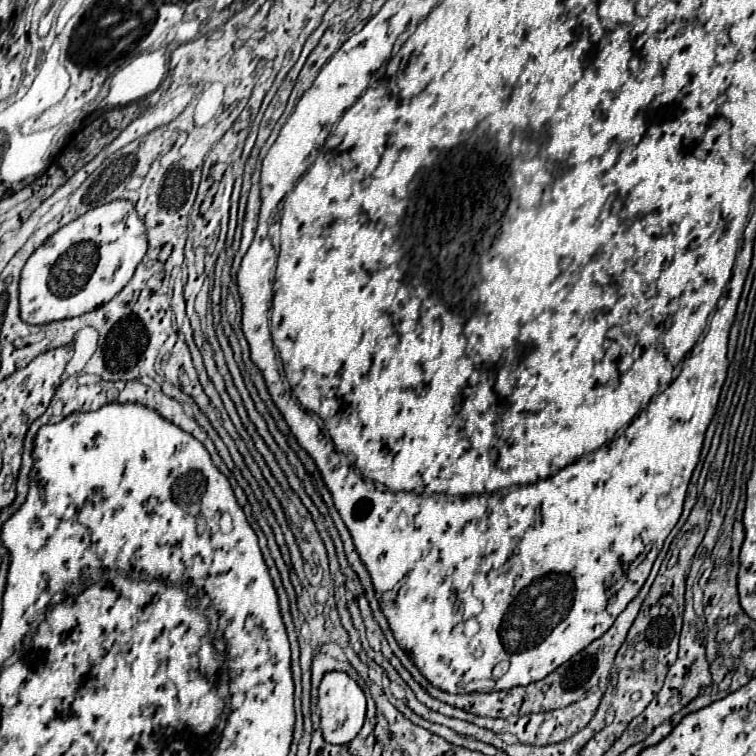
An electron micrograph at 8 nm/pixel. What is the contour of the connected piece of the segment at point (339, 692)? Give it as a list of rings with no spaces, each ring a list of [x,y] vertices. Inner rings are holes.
[[[337,670],[325,672],[325,676],[317,688],[317,706],[319,706],[319,714],[321,714],[321,732],[329,744],[351,742],[357,736],[359,728],[363,726],[365,694],[359,688],[359,684],[345,672],[337,672]]]

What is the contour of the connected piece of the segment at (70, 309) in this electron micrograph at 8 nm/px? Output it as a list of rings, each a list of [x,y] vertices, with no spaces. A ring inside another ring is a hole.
[[[113,200],[87,210],[51,234],[25,262],[19,282],[21,320],[49,324],[107,304],[127,286],[145,252],[145,224],[131,200]]]

